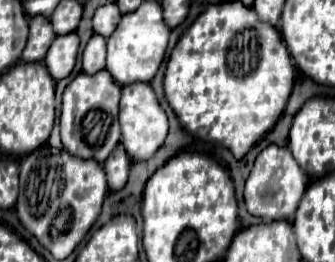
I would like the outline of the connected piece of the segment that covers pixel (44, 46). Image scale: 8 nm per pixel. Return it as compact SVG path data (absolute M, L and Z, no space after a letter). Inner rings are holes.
M30 17L30 35L22 51L22 59L24 61L42 61L54 37L56 33L48 17Z

